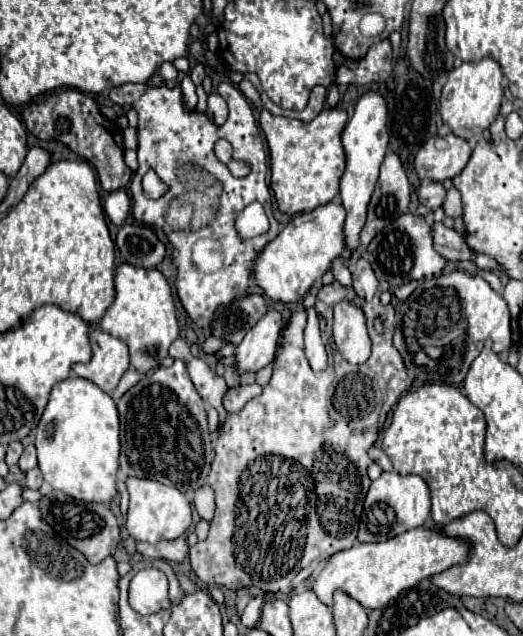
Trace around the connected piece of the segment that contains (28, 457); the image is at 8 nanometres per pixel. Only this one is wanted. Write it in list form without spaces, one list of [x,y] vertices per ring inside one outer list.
[[[28,445],[28,447],[24,449],[24,453],[22,453],[20,461],[18,461],[18,467],[20,467],[22,471],[30,471],[30,469],[36,467],[36,447],[34,447],[34,445]]]

